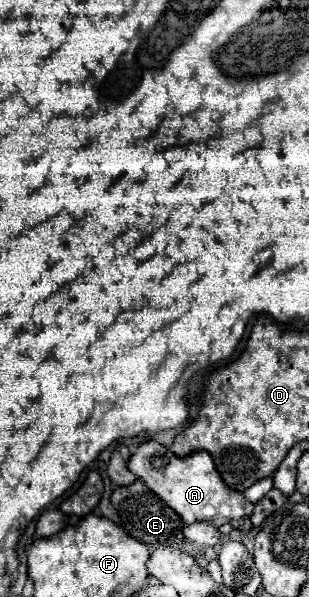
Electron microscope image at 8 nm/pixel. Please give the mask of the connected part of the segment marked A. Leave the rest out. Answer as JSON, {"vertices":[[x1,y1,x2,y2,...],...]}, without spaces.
{"vertices":[[150,440,138,446,138,450,130,456,128,468,158,496,162,498,184,524,194,522,210,522,214,526,222,526,226,522,238,522,242,518,250,518,254,506,240,492,230,492,222,478,218,476,212,456,208,452,194,452,190,456,178,458,166,446]]}

